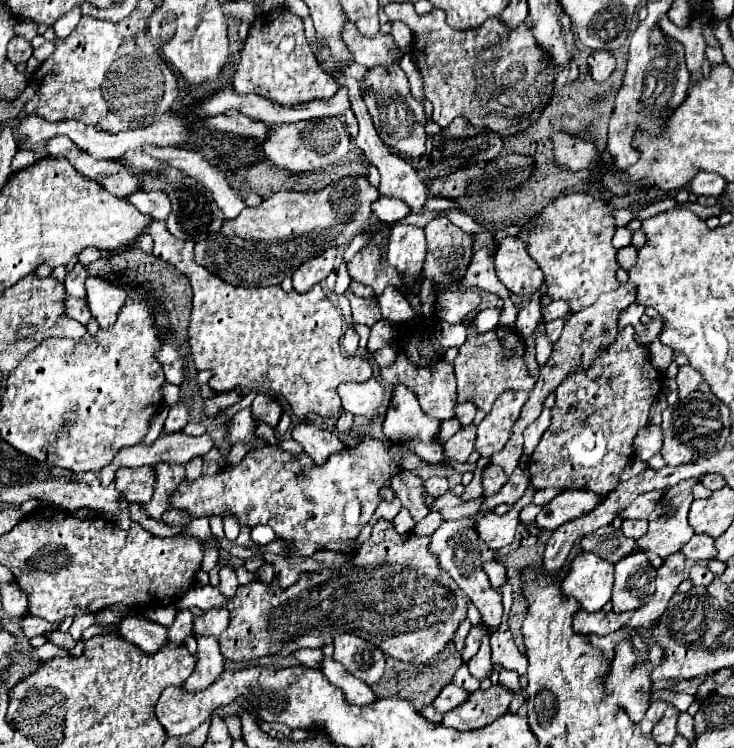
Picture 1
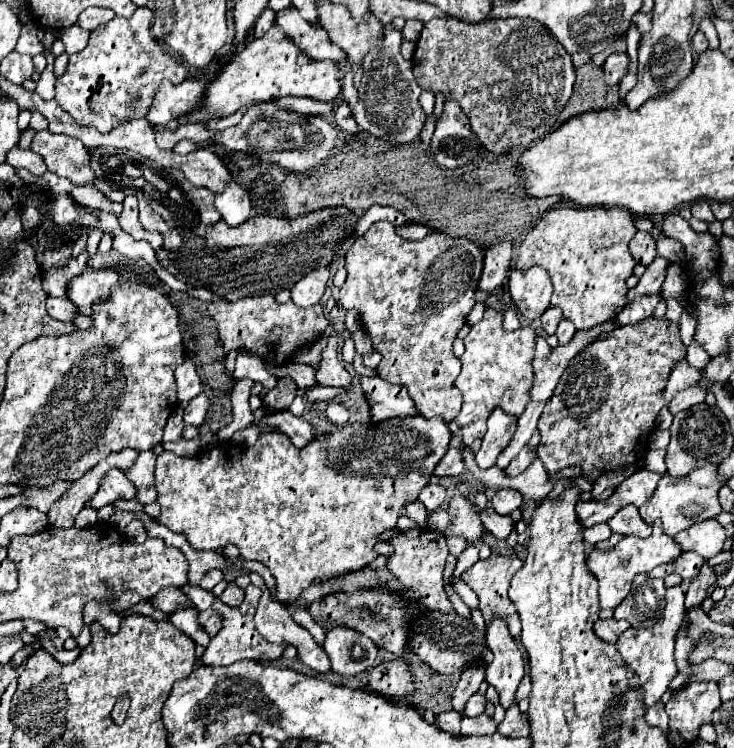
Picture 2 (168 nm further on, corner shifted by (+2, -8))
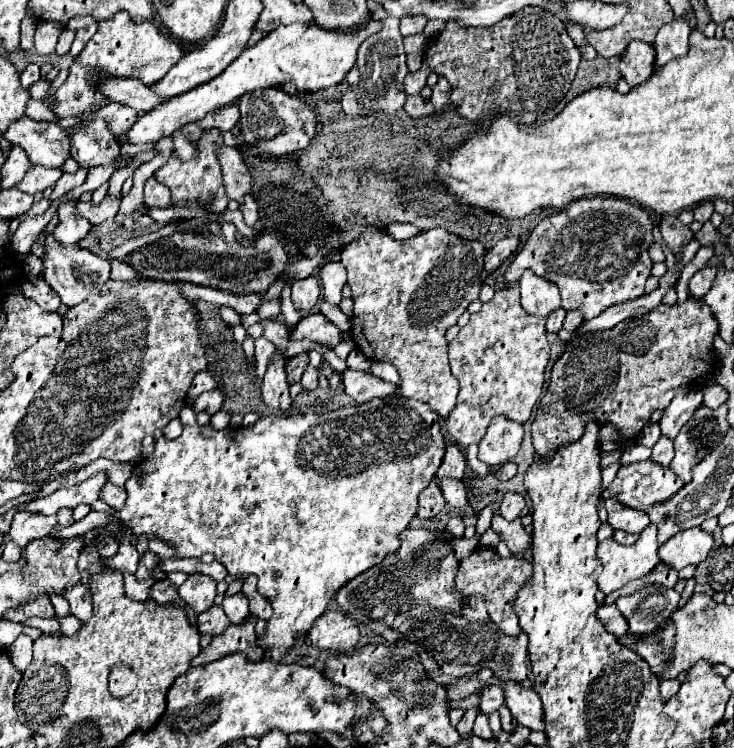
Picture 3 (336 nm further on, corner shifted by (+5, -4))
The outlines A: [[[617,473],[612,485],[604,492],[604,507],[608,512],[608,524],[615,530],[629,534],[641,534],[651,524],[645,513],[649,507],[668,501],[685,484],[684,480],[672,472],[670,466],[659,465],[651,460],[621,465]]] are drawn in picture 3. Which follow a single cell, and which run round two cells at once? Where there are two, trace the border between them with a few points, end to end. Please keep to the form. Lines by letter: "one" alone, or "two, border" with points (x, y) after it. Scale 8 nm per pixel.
A: two, border (605, 499), (609, 497), (616, 498), (629, 507), (644, 512)

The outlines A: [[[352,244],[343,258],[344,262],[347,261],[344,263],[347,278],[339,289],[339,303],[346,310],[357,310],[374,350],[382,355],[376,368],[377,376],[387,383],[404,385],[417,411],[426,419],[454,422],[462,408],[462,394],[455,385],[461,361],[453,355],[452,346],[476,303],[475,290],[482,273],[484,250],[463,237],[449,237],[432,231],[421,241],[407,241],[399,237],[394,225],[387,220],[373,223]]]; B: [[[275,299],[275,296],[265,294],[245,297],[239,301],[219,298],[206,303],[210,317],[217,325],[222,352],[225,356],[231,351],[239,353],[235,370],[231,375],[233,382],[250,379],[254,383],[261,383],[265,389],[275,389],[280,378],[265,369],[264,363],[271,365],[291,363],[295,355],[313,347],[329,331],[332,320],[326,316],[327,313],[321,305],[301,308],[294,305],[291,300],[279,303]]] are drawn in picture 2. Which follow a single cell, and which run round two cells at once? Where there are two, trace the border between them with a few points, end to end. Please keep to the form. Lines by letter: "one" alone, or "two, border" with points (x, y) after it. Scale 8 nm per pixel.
A: one
B: two, border (238, 352), (240, 350), (248, 350), (264, 362)

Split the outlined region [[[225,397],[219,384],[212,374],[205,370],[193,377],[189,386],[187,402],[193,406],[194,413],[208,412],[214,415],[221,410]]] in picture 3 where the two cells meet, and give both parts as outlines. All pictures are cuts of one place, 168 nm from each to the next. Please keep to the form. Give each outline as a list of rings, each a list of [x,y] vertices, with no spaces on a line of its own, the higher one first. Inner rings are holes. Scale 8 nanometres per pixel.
[[[202,371],[196,377],[193,377],[192,386],[189,386],[188,390],[187,402],[192,405],[201,393],[212,391],[212,389],[216,388],[219,388],[217,379],[209,371]]]
[[[220,388],[212,389],[212,391],[206,391],[201,393],[199,397],[193,402],[193,411],[198,414],[200,412],[208,412],[210,415],[214,415],[221,410],[225,401],[225,397],[220,391]]]

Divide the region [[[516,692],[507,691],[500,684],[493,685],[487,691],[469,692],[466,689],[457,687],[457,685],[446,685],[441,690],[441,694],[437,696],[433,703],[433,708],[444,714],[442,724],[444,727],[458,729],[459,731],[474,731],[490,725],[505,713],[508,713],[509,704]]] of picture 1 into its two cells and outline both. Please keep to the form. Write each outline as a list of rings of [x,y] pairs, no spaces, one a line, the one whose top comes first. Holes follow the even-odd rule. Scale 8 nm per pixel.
[[[446,685],[441,690],[441,694],[435,699],[433,708],[442,714],[447,713],[448,711],[456,709],[459,705],[465,704],[465,701],[468,701],[469,694],[470,692],[468,690],[457,687],[457,685]]]
[[[500,684],[493,685],[487,691],[470,692],[468,701],[456,709],[444,713],[444,727],[459,731],[474,731],[490,725],[505,713],[516,692],[507,691]]]

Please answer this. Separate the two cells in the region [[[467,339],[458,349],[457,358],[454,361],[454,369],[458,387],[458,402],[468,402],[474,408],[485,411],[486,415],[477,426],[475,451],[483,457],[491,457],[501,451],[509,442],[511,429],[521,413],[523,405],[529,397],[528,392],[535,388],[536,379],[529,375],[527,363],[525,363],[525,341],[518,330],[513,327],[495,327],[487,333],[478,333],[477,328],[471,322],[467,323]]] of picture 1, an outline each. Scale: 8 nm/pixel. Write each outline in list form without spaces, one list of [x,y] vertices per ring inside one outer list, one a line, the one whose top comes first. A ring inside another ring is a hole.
[[[471,322],[467,323],[467,339],[458,349],[454,369],[458,387],[458,402],[468,402],[474,408],[490,413],[497,396],[505,391],[530,392],[536,379],[529,375],[525,363],[525,341],[513,327],[495,327],[487,333],[478,333]]]
[[[510,390],[497,396],[490,413],[477,426],[475,451],[491,457],[509,442],[511,429],[529,397],[528,392]]]

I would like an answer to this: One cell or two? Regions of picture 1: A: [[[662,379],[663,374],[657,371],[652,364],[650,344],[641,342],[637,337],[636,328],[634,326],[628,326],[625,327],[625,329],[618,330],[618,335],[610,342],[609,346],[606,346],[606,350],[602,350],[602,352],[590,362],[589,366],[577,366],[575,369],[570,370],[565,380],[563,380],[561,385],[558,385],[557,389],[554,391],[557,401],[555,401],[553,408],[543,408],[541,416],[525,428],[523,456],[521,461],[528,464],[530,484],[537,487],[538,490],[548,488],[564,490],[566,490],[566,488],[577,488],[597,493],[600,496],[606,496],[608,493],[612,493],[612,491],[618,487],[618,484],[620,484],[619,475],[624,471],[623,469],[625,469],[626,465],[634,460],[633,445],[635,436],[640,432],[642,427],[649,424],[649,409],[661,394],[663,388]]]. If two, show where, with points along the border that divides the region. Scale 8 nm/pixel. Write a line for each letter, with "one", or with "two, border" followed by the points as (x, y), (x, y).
A: two, border (550, 408), (548, 426), (527, 462)

